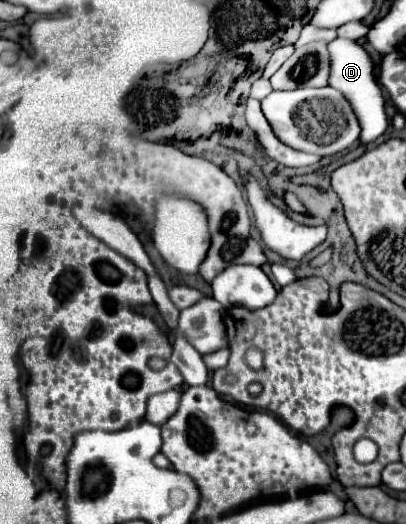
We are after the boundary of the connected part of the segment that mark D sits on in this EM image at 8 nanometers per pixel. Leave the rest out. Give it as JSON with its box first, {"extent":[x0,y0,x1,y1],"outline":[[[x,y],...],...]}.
{"extent":[329,38,389,146],"outline":[[[335,38],[333,42],[329,42],[329,52],[331,52],[329,86],[339,90],[347,98],[347,102],[351,102],[351,108],[355,110],[355,116],[359,118],[359,126],[361,126],[359,142],[367,146],[373,140],[377,140],[389,126],[389,118],[385,116],[385,110],[383,110],[385,108],[383,94],[381,94],[381,88],[375,84],[373,62],[367,56],[367,52],[361,48],[361,44],[357,44],[355,40]]]}

